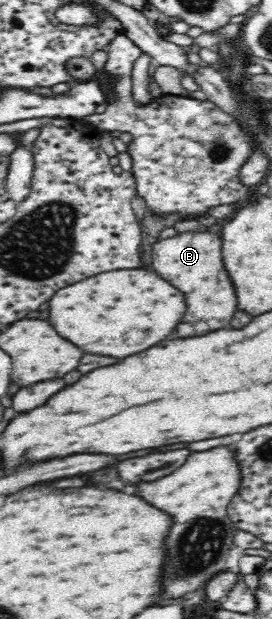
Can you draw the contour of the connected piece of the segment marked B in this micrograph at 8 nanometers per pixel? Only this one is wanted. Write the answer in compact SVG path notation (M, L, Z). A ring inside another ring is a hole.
M206 227L204 230L187 230L172 237L160 239L153 245L153 263L151 267L167 279L171 285L181 289L187 301L187 313L177 327L179 337L193 337L189 333L215 331L221 327L229 327L229 319L237 311L237 297L233 289L231 276L227 274L223 262L223 243L216 232ZM209 285L209 287L201 287ZM187 325L187 327L183 327Z

